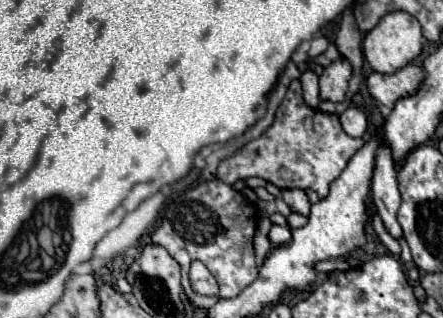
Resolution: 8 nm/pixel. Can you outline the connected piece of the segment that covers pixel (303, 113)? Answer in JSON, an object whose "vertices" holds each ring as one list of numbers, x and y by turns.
{"vertices":[[291,81,285,99,281,101,273,125,257,139,245,143,229,159,217,167,217,179,233,185,239,179,260,177,279,189,313,189,319,199,325,199,329,185,341,175,349,159,363,147,363,139,349,137,337,119,337,115,321,113,305,105,301,95,301,83]]}

